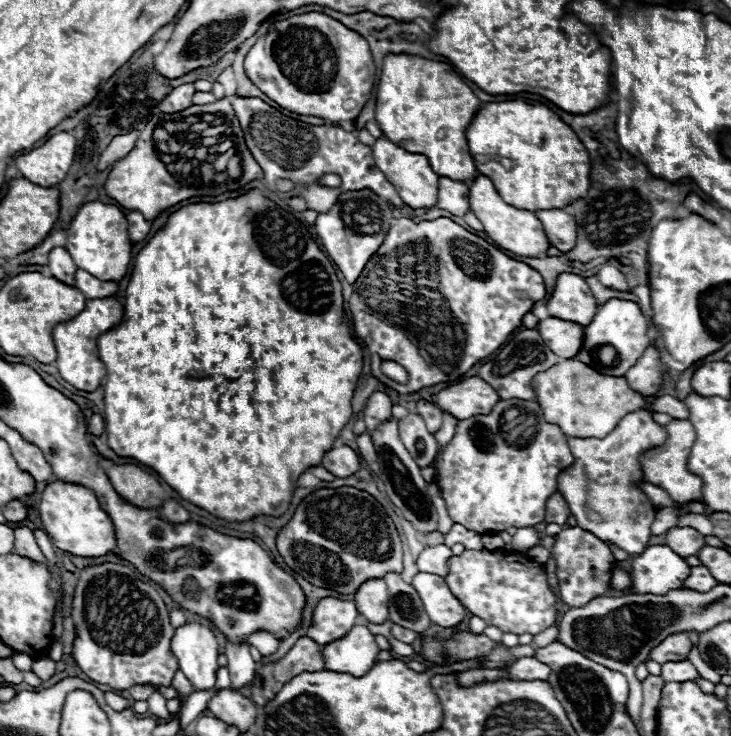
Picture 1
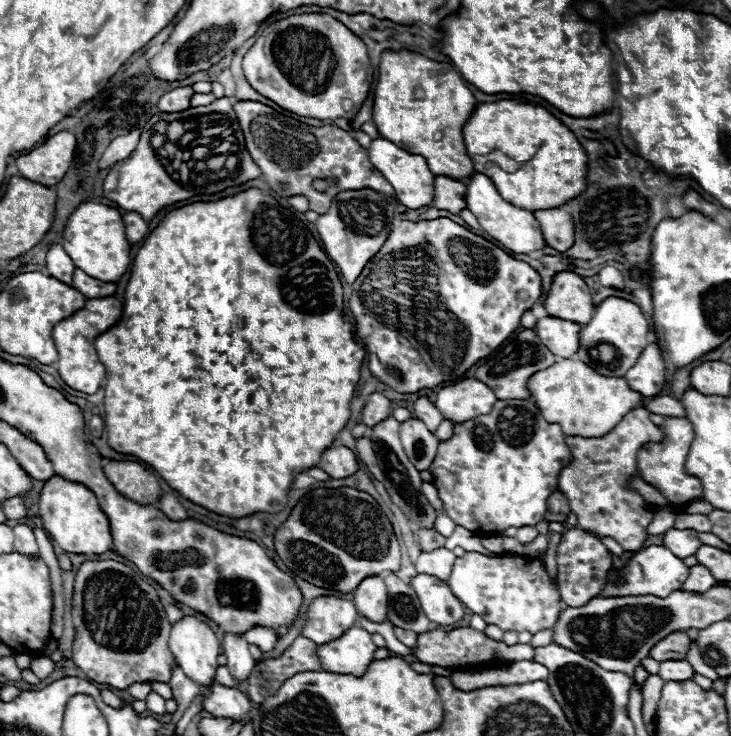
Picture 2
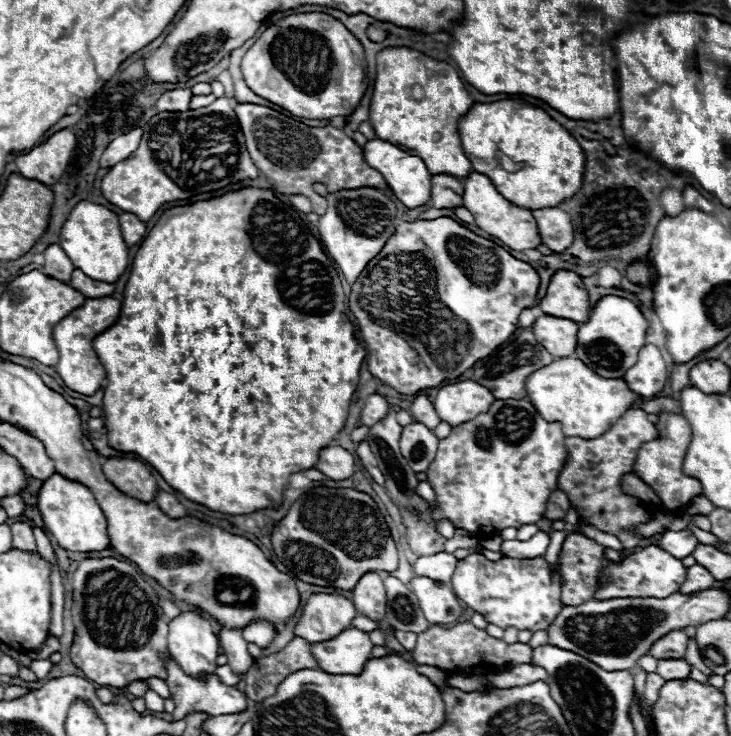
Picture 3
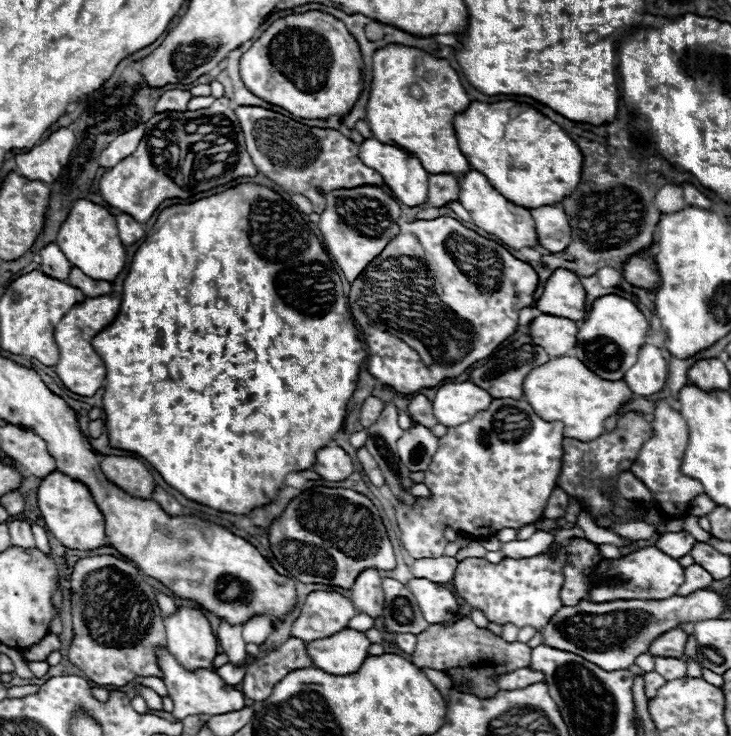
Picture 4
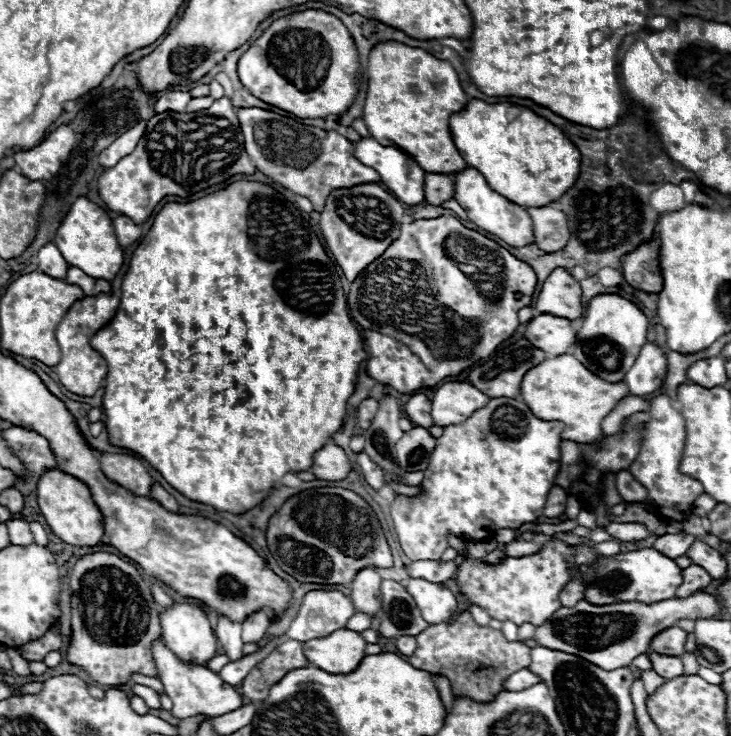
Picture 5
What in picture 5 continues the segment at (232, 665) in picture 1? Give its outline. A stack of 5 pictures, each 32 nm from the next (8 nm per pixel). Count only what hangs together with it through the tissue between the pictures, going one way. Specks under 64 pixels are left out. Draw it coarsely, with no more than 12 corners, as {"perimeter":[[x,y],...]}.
{"perimeter":[[218,616],[216,638],[230,660],[242,658],[240,624]]}

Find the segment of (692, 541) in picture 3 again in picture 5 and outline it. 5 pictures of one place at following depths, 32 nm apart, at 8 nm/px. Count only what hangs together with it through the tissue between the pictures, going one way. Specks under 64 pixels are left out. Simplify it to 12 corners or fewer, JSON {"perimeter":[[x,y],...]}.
{"perimeter":[[664,534],[652,544],[664,556],[684,556],[696,538]]}

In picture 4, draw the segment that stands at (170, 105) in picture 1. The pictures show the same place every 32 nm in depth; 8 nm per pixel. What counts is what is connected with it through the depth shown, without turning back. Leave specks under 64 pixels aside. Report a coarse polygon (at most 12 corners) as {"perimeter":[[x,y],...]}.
{"perimeter":[[168,90],[156,112],[186,112],[188,90]]}

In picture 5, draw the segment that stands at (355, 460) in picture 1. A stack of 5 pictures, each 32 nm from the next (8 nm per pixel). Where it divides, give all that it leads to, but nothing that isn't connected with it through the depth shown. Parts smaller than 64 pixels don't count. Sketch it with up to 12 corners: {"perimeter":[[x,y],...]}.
{"perimeter":[[336,444],[322,446],[310,472],[318,480],[344,480],[352,470]]}

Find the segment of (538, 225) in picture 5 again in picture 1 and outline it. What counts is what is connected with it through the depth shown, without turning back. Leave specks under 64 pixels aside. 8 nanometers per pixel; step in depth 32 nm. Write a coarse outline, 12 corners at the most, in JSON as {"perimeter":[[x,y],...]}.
{"perimeter":[[538,210],[546,238],[560,252],[574,248],[576,220],[568,212]]}

